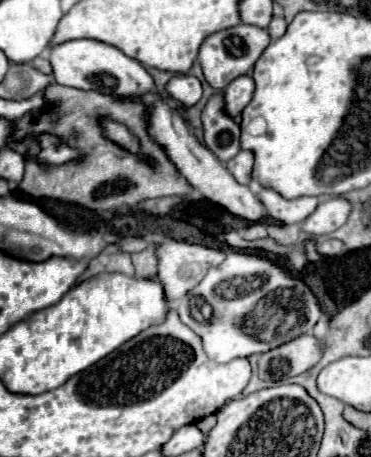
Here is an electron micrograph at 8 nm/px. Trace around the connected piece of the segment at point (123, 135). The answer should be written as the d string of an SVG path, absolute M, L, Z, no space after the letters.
M103 118L101 124L103 124L103 128L105 128L105 136L107 136L107 138L111 138L113 142L117 142L117 144L129 148L129 150L139 150L137 138L131 136L131 132L129 132L123 124L113 122L113 120L109 120L109 118Z

